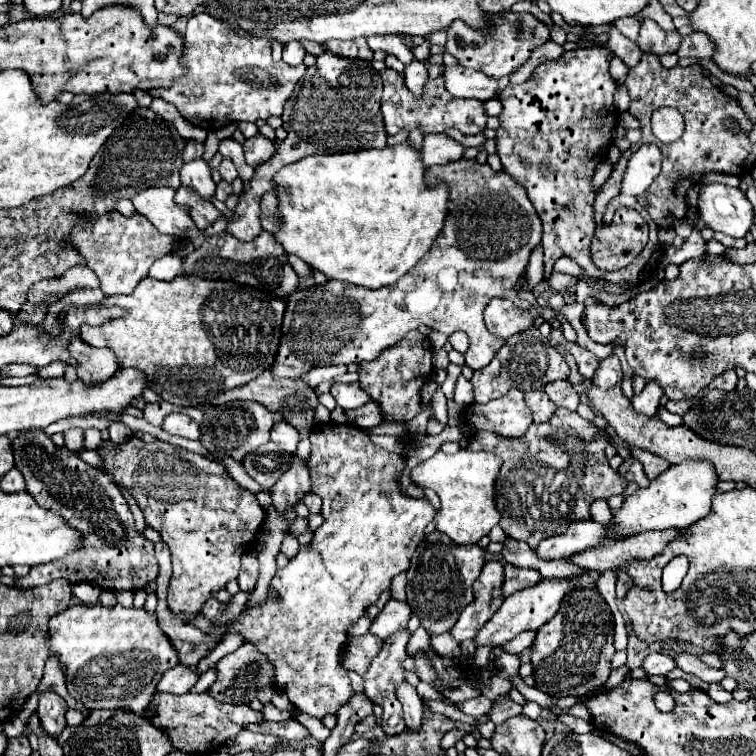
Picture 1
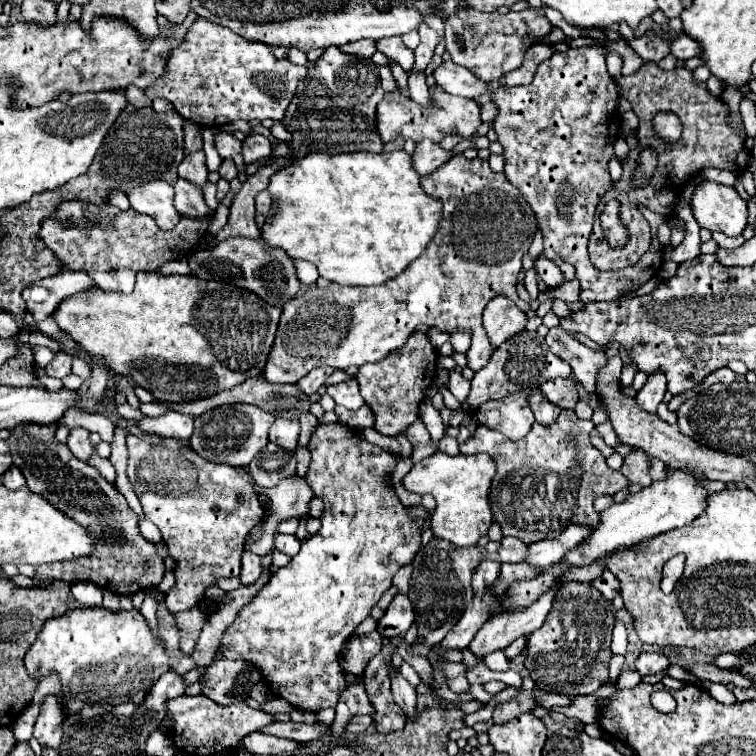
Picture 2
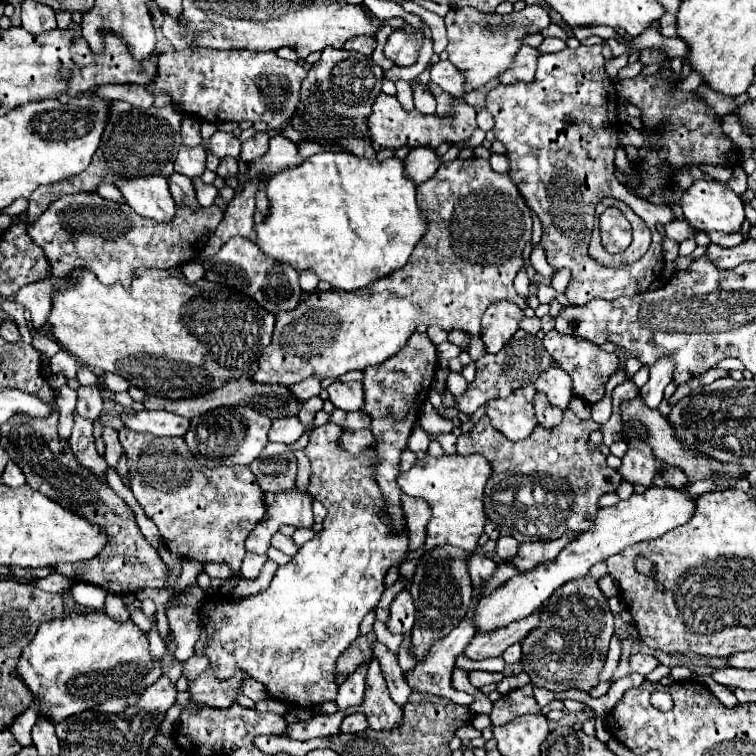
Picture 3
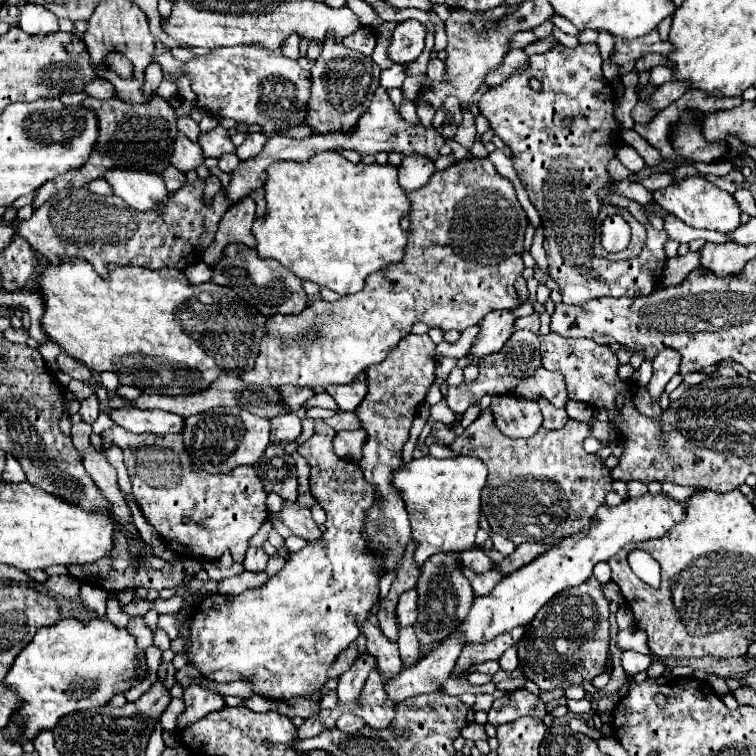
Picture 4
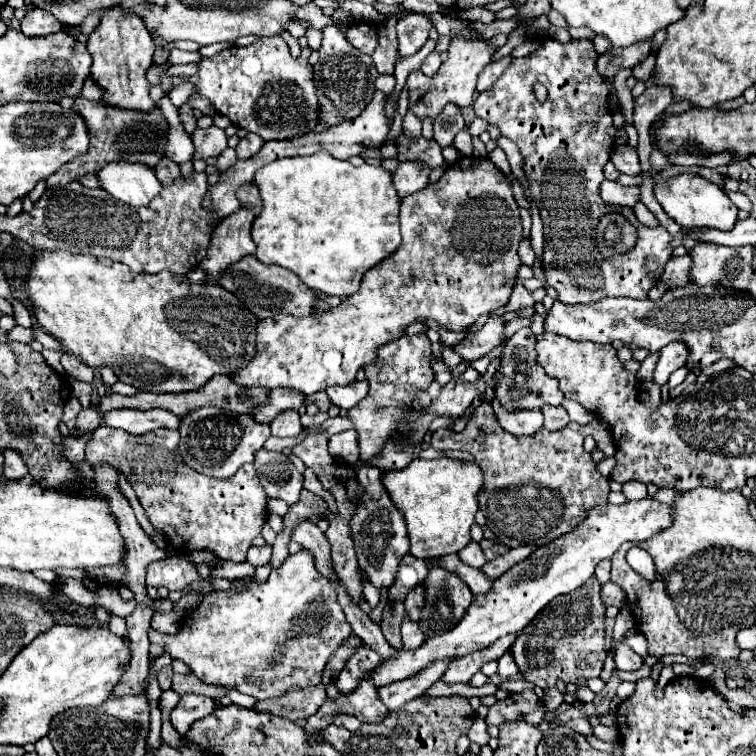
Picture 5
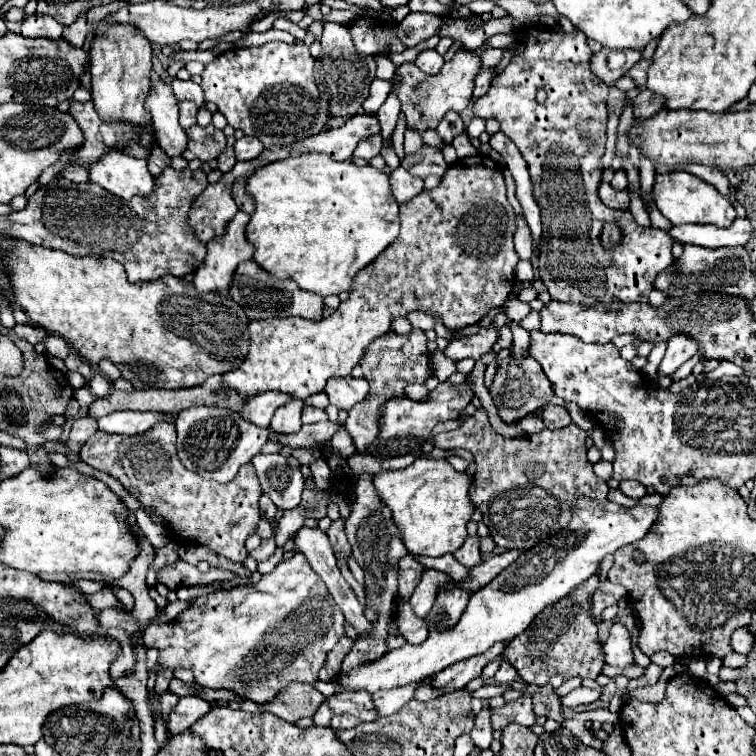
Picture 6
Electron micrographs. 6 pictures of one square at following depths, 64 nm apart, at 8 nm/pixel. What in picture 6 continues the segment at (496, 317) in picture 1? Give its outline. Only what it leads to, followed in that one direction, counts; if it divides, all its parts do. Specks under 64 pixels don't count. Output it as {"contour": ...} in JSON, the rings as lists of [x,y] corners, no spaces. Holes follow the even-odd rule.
{"contour":[[[494,326],[480,328],[480,332],[474,336],[462,336],[462,338],[450,340],[450,344],[444,350],[444,356],[454,362],[458,362],[462,358],[478,360],[482,354],[486,354],[492,348],[492,344],[496,340],[498,340],[498,334],[496,334]]]}

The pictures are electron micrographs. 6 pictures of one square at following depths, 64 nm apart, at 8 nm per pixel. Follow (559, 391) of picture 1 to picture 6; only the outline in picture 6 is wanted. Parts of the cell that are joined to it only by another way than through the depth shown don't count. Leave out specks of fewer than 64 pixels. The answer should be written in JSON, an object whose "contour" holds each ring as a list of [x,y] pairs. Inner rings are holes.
{"contour":[[[508,356],[504,360],[498,360],[498,368],[490,386],[490,396],[498,408],[502,422],[514,424],[522,420],[522,416],[534,412],[538,406],[548,404],[548,400],[554,396],[554,390],[550,380],[546,380],[540,364],[532,356],[522,356],[522,358]]]}

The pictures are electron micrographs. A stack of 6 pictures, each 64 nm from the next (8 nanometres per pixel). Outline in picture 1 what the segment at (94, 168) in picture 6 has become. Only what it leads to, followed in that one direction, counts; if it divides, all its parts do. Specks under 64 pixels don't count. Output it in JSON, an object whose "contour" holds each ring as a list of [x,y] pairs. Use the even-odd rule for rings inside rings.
{"contour":[[[146,188],[134,196],[136,212],[144,214],[162,234],[186,236],[196,248],[204,242],[204,232],[192,222],[188,208],[182,208],[174,202],[172,188]]]}

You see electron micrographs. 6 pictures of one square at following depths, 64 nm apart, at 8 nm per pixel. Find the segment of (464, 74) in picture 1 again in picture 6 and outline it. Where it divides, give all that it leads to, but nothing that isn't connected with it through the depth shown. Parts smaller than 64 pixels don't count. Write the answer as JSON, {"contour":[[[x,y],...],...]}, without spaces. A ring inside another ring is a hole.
{"contour":[[[422,50],[418,52],[414,64],[426,74],[436,74],[442,68],[442,56],[436,50]]]}

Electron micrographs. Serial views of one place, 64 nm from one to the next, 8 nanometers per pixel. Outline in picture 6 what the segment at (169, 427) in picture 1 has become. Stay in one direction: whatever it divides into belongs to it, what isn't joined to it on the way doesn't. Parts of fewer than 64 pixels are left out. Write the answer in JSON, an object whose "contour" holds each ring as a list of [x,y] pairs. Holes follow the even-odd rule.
{"contour":[[[112,412],[98,420],[98,430],[106,434],[142,434],[154,424],[164,422],[164,414],[158,412]]]}

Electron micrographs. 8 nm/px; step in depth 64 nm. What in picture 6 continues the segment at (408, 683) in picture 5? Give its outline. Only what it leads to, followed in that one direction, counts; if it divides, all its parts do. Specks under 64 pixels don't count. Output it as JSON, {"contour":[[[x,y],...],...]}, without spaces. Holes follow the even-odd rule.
{"contour":[[[410,684],[410,686],[402,686],[402,688],[392,688],[392,690],[380,690],[372,696],[374,700],[374,708],[378,712],[378,716],[390,716],[394,712],[398,712],[398,708],[402,708],[408,700],[412,700],[414,690],[420,684]]]}

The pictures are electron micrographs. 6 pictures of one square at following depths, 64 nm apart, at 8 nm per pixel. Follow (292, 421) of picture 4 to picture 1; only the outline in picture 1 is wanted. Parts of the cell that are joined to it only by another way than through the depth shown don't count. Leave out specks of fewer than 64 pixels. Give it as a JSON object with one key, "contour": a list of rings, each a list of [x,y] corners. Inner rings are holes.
{"contour":[[[280,420],[278,424],[274,424],[274,428],[270,432],[270,440],[276,442],[286,452],[296,452],[298,430],[292,424],[288,424],[286,420]]]}

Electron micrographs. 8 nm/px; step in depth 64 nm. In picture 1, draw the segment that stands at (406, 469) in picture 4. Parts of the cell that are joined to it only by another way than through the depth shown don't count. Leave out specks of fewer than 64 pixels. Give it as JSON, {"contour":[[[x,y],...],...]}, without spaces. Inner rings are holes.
{"contour":[[[460,448],[456,454],[444,454],[440,450],[412,468],[410,480],[420,488],[430,488],[438,494],[440,510],[434,516],[438,532],[450,536],[456,544],[476,544],[500,522],[500,512],[494,506],[494,480],[500,466],[502,460],[488,452],[468,452],[466,448]]]}

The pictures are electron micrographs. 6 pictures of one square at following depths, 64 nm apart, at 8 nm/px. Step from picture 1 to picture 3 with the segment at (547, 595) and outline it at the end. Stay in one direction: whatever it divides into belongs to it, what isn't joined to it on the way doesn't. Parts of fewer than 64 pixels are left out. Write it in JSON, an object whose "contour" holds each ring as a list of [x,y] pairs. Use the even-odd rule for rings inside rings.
{"contour":[[[540,610],[534,612],[534,616],[528,616],[526,620],[518,620],[502,630],[496,632],[488,632],[484,634],[476,634],[472,638],[472,642],[466,646],[464,656],[470,660],[484,660],[484,658],[494,658],[494,656],[502,656],[502,652],[512,646],[514,642],[520,642],[532,628],[536,628],[540,622]]]}

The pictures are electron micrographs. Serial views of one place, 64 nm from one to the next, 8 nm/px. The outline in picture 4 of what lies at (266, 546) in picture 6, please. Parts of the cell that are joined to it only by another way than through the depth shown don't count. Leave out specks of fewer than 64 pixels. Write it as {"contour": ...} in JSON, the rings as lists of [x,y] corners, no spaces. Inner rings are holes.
{"contour":[[[248,548],[246,560],[244,560],[246,570],[250,570],[250,572],[260,572],[260,570],[266,568],[266,562],[268,562],[268,554],[266,554],[262,548]]]}

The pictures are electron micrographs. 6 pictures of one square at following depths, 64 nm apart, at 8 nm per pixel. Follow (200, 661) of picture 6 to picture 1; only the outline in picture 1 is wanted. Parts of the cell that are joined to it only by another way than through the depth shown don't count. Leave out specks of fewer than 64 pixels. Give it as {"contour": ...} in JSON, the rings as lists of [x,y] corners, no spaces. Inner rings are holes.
{"contour":[[[318,424],[310,432],[312,456],[308,462],[312,492],[322,498],[324,524],[314,532],[310,544],[288,562],[286,568],[276,570],[268,600],[258,608],[246,608],[242,618],[230,626],[228,634],[242,634],[244,642],[250,642],[270,658],[274,668],[274,688],[284,692],[288,700],[310,716],[322,718],[324,714],[336,714],[342,704],[352,696],[348,670],[340,664],[340,650],[348,638],[348,628],[356,624],[366,610],[378,600],[378,596],[390,588],[396,574],[410,566],[410,558],[424,538],[424,528],[436,516],[436,508],[428,500],[416,500],[400,494],[396,474],[404,470],[404,456],[390,454],[384,448],[370,442],[370,436],[354,428],[352,424]]]}

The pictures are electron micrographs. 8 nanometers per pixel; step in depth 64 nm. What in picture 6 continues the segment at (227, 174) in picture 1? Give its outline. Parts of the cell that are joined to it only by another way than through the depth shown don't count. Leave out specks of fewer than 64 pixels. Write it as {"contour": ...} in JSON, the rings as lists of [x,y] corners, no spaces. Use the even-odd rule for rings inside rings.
{"contour":[[[228,146],[228,148],[218,156],[218,170],[220,170],[220,172],[228,172],[234,164],[236,164],[236,156],[234,156],[234,150]]]}

